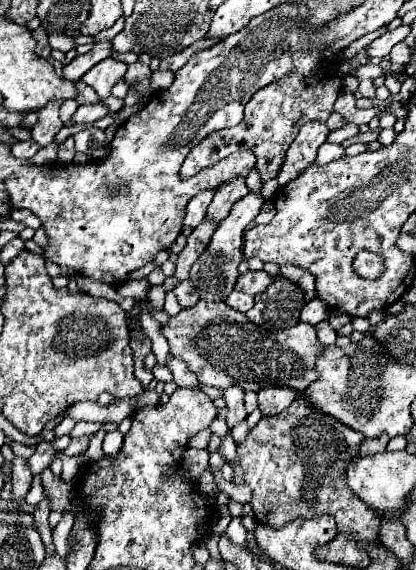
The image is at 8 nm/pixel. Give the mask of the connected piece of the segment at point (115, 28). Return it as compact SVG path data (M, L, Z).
M121 16L121 18L119 18L119 20L117 20L117 22L115 22L115 24L109 28L109 30L99 32L99 34L95 36L95 40L99 42L101 38L109 38L109 40L111 40L111 38L115 38L115 36L117 36L117 34L123 30L123 24L125 24L125 16Z

